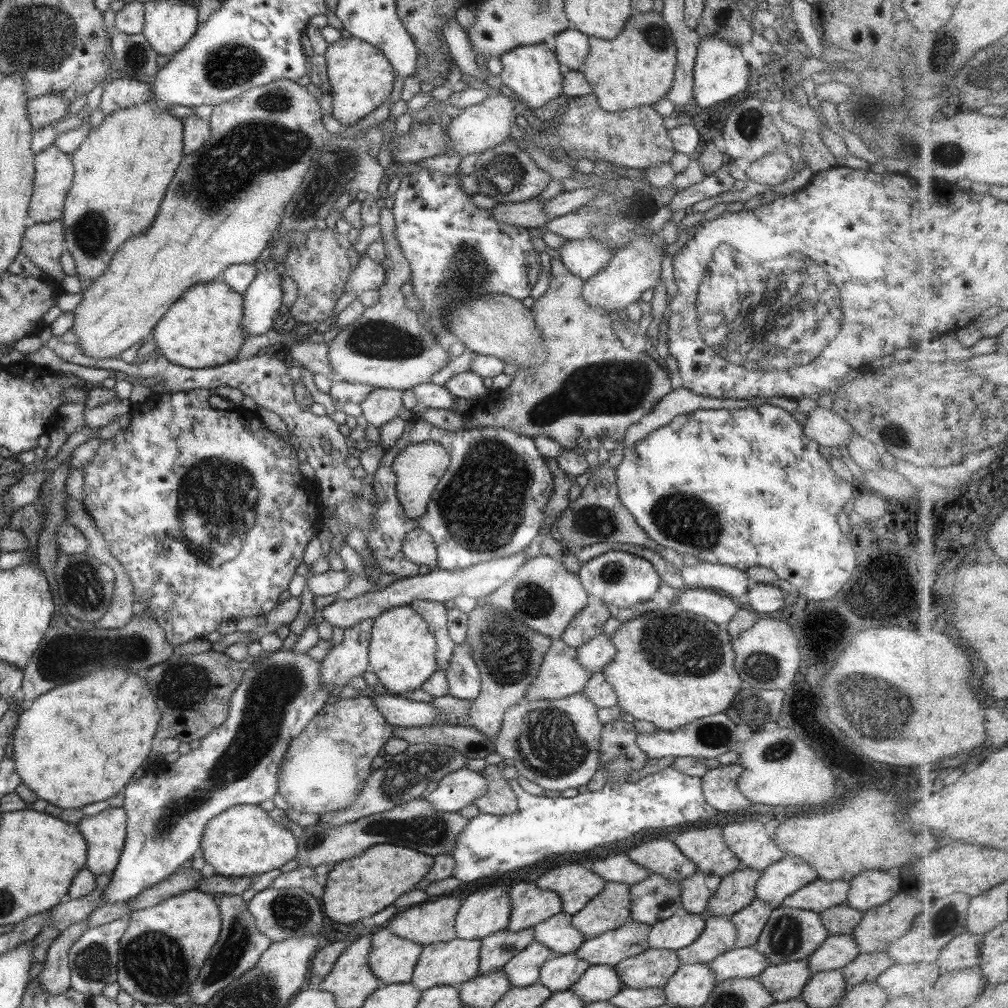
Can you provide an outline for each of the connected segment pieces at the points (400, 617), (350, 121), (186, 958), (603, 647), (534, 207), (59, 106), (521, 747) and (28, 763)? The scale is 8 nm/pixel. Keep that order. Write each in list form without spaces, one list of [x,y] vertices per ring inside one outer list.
[[[410,605],[393,606],[378,615],[372,622],[368,644],[368,668],[377,676],[387,695],[401,695],[419,689],[435,672],[436,644],[428,632],[427,624]]]
[[[343,37],[327,45],[324,57],[331,85],[328,94],[332,101],[332,118],[339,121],[344,131],[389,99],[395,77],[393,66],[375,46],[357,38]]]
[[[196,889],[183,891],[179,895],[157,903],[153,908],[134,910],[129,914],[128,922],[129,925],[119,938],[117,946],[118,962],[115,981],[119,988],[132,996],[134,1001],[143,1005],[169,1002],[173,997],[185,994],[189,990],[189,985],[197,978],[197,972],[203,966],[203,960],[207,958],[219,934],[219,914],[213,898]]]
[[[603,633],[591,637],[585,644],[576,648],[577,664],[587,672],[602,672],[603,667],[615,656],[615,646],[611,644],[611,635]]]
[[[536,199],[525,200],[523,202],[512,202],[512,203],[497,203],[490,210],[487,210],[488,214],[497,221],[502,221],[504,224],[509,224],[512,226],[522,227],[523,229],[537,228],[543,227],[549,219],[542,212],[542,204],[547,200],[543,200],[543,202],[538,201]]]
[[[54,94],[29,99],[26,102],[26,116],[29,119],[32,132],[37,128],[55,124],[62,120],[71,101],[65,101]]]
[[[581,694],[561,699],[517,703],[505,709],[499,730],[493,738],[495,752],[513,760],[516,774],[543,790],[567,790],[587,784],[599,766],[599,735],[603,722],[597,718],[597,706]]]
[[[99,668],[97,672],[91,672],[83,678],[79,678],[77,682],[65,684],[65,686],[57,686],[44,694],[37,696],[29,708],[24,709],[18,717],[18,724],[12,732],[11,744],[13,744],[12,758],[15,764],[15,772],[19,774],[20,782],[23,782],[27,788],[31,788],[31,792],[37,794],[37,799],[49,802],[60,811],[62,808],[82,808],[91,804],[91,802],[99,802],[105,800],[109,796],[115,796],[118,792],[122,792],[127,780],[131,778],[131,774],[144,764],[149,748],[151,748],[151,740],[153,740],[153,732],[156,731],[161,712],[155,705],[155,698],[151,695],[149,688],[146,686],[144,678],[135,674],[135,672],[127,668]]]

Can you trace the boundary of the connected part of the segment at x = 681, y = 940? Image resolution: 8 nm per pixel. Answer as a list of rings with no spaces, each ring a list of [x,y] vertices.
[[[680,912],[651,925],[647,934],[649,949],[679,950],[689,946],[704,928],[698,914]]]

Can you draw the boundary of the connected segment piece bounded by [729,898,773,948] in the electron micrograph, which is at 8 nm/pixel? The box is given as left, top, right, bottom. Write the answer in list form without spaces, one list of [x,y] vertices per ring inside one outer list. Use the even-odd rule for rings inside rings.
[[[755,898],[746,907],[732,914],[729,921],[737,931],[735,946],[753,948],[772,909],[767,903]]]

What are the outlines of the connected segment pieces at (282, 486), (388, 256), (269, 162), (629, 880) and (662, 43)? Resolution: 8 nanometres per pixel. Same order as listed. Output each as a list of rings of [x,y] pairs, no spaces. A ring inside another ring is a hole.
[[[196,388],[188,391],[179,391],[174,393],[162,392],[160,394],[153,393],[149,398],[147,398],[142,403],[131,403],[130,408],[130,425],[121,432],[114,434],[114,436],[110,439],[105,439],[104,441],[100,441],[99,446],[95,449],[95,454],[93,454],[93,458],[85,467],[83,467],[83,503],[81,505],[85,509],[85,512],[91,518],[93,524],[95,524],[95,528],[101,532],[101,536],[103,536],[103,540],[105,540],[105,544],[107,544],[109,554],[116,559],[116,562],[119,562],[119,565],[124,569],[125,574],[130,579],[132,585],[132,602],[135,603],[137,609],[137,616],[149,616],[153,621],[156,621],[159,628],[163,630],[164,636],[167,642],[172,646],[179,646],[179,644],[185,644],[185,642],[189,642],[189,640],[193,640],[193,638],[206,638],[212,632],[216,632],[219,624],[221,622],[230,621],[238,621],[240,618],[247,618],[252,616],[265,615],[267,612],[273,610],[279,600],[279,595],[288,590],[288,584],[291,580],[291,577],[295,573],[296,567],[298,564],[302,563],[302,555],[305,551],[305,547],[307,543],[316,536],[317,531],[319,530],[319,515],[315,513],[314,504],[315,500],[318,497],[318,486],[313,482],[313,480],[309,480],[301,473],[298,469],[298,461],[297,454],[295,453],[295,449],[291,447],[289,442],[284,442],[281,437],[277,436],[272,431],[269,431],[267,427],[261,422],[261,419],[255,418],[254,414],[249,414],[247,412],[247,416],[242,416],[233,410],[219,410],[209,407],[207,404],[207,399],[209,395],[211,395],[212,391]]]
[[[381,206],[379,212],[380,237],[384,246],[385,281],[376,291],[379,300],[364,308],[361,316],[340,328],[332,338],[326,338],[327,361],[338,380],[361,382],[375,389],[386,388],[404,391],[413,385],[430,382],[431,374],[446,366],[447,353],[423,326],[418,315],[403,303],[399,287],[411,278],[411,268],[395,239],[392,215]]]
[[[280,79],[245,90],[236,98],[212,107],[212,114],[208,119],[210,130],[208,140],[203,142],[199,150],[183,156],[179,168],[175,170],[175,176],[173,176],[171,184],[167,186],[167,194],[163,196],[159,212],[157,212],[155,219],[151,222],[151,226],[147,230],[143,230],[141,234],[127,238],[123,244],[117,247],[103,274],[94,279],[93,283],[82,292],[83,297],[81,301],[72,310],[73,325],[70,327],[70,330],[73,330],[73,334],[77,336],[79,350],[85,357],[93,358],[93,360],[106,358],[119,359],[119,353],[131,348],[133,344],[139,343],[143,337],[152,332],[155,323],[163,317],[171,306],[171,303],[174,303],[181,297],[183,291],[195,285],[195,283],[205,283],[218,279],[219,273],[233,263],[249,264],[259,258],[259,254],[263,252],[263,248],[268,245],[269,240],[273,237],[273,233],[275,233],[275,229],[279,225],[282,211],[285,209],[287,202],[289,202],[291,195],[301,185],[303,175],[309,170],[312,155],[318,152],[321,146],[337,142],[337,134],[330,134],[323,127],[321,122],[322,110],[319,108],[317,101],[311,94],[306,92],[305,88],[298,86],[296,82]]]
[[[625,853],[607,855],[591,863],[589,870],[599,875],[604,882],[632,885],[645,880],[650,874],[643,866],[631,861]]]
[[[633,12],[621,32],[611,40],[586,37],[589,50],[581,72],[602,110],[619,112],[639,106],[653,106],[666,96],[675,71],[675,45],[660,13]]]

